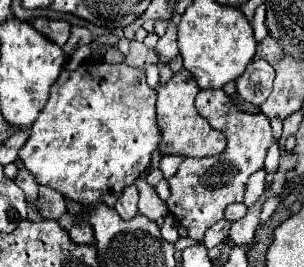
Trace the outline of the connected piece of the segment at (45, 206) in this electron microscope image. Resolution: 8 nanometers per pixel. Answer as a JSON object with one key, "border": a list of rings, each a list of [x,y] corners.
{"border":[[[40,186],[40,196],[36,200],[36,208],[42,218],[58,220],[62,214],[66,214],[66,200],[60,196],[58,190],[50,186]]]}

